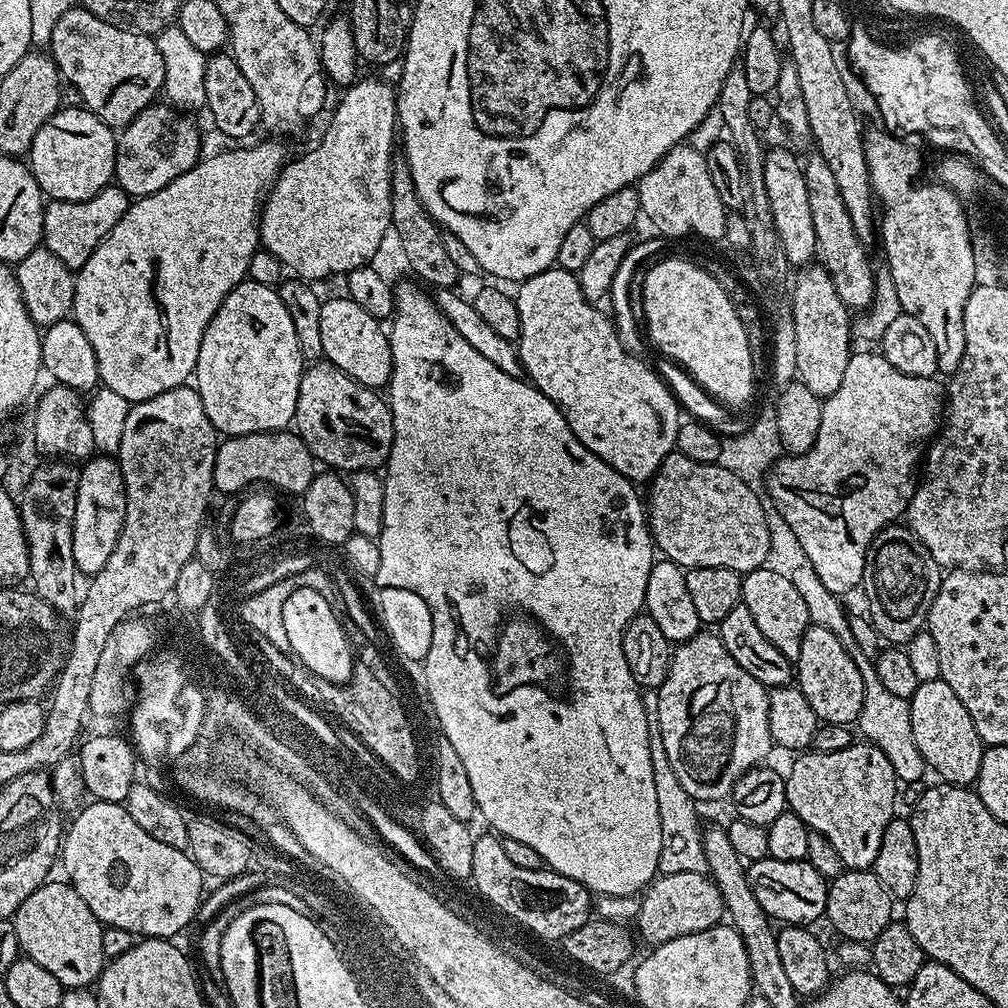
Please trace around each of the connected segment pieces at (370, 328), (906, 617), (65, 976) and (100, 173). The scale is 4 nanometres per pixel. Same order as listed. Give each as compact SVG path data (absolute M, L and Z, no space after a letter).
M341 298L325 299L320 305L320 333L322 334L323 359L338 366L338 370L354 378L362 386L383 389L392 376L392 351L388 341L388 332L381 321L375 320L358 302Z
M893 522L872 539L864 567L862 592L868 595L867 615L889 645L904 646L927 625L928 611L940 589L942 569L930 558L912 529Z
M45 882L22 906L18 906L14 923L21 953L38 966L50 970L65 988L86 988L95 985L104 970L102 925L99 918L82 902L82 898L67 882Z
M64 106L34 134L26 163L48 200L85 200L113 183L117 139L117 133L87 108Z

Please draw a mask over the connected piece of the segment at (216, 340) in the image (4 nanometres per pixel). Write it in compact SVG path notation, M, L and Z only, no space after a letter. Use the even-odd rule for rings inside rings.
M245 278L224 299L202 334L194 387L202 398L206 418L210 418L217 433L231 438L255 432L278 432L287 429L295 421L298 386L302 382L305 367L302 350L298 350L298 334L294 334L294 322L290 322L290 314L286 306L282 306L279 291Z

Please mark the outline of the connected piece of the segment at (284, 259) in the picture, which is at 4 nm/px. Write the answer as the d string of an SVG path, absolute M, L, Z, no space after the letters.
M381 78L375 80L357 79L351 86L343 89L344 97L340 100L340 105L336 108L336 113L332 116L332 121L328 124L328 129L324 132L324 137L320 140L317 148L309 150L305 156L289 159L281 168L276 183L272 185L267 193L266 199L262 204L260 213L260 242L263 251L274 254L276 259L280 261L285 269L288 268L289 273L295 274L299 279L305 282L317 282L316 280L324 280L327 276L336 276L346 274L355 268L363 268L371 265L372 260L376 256L376 251L384 244L384 235L389 235L392 227L392 191L390 190L390 178L392 177L392 161L394 153L392 153L392 136L397 135L398 121L396 118L396 88Z

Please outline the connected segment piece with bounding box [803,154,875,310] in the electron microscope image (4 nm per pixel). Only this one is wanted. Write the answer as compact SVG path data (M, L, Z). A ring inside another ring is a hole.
M812 154L809 160L803 161L806 178L806 195L810 201L810 215L814 222L816 251L822 261L822 267L828 271L838 290L838 298L850 310L865 310L871 306L875 294L874 264L868 261L865 241L858 238L854 222L846 211L846 202L838 194L838 181L830 170L829 164L818 154Z

